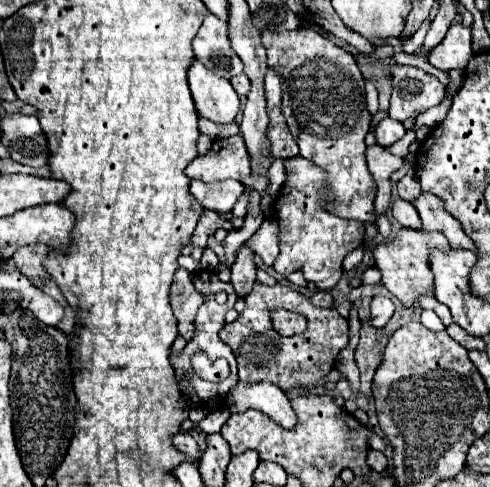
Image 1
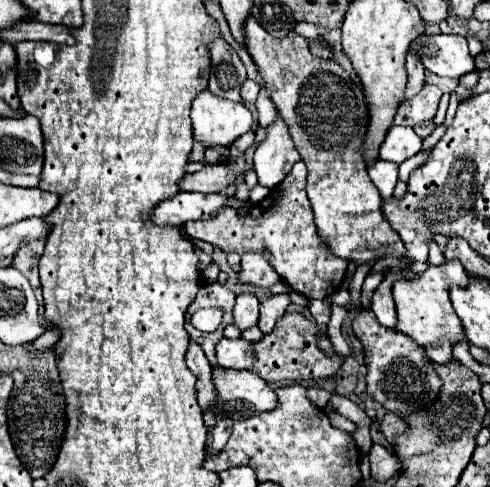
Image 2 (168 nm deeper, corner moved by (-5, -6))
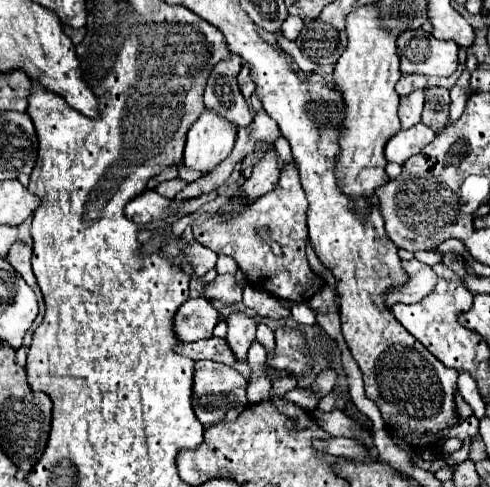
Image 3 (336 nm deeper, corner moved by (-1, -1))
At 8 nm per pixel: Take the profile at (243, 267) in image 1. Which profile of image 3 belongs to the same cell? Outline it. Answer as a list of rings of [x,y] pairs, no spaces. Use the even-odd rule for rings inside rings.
[[[232,311],[230,317],[226,319],[226,323],[228,323],[226,341],[232,347],[232,351],[236,353],[236,357],[240,357],[244,361],[248,347],[256,339],[256,321],[254,321],[254,317],[248,317],[244,311]]]

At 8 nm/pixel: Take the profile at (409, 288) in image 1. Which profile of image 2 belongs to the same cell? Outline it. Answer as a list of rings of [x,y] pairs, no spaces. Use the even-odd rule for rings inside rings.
[[[444,262],[442,266],[430,266],[426,272],[418,274],[414,280],[400,280],[394,286],[394,302],[396,302],[396,328],[408,336],[412,336],[414,342],[420,346],[436,346],[442,340],[448,340],[452,346],[460,340],[466,340],[460,318],[452,310],[450,304],[450,288],[452,286],[468,286],[468,274],[460,262]]]

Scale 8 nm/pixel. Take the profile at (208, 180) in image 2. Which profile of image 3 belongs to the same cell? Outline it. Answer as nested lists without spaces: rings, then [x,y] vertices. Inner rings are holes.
[[[170,179],[170,181],[160,183],[160,185],[156,187],[156,191],[158,191],[160,195],[164,195],[164,197],[176,197],[186,185],[188,185],[188,183],[182,181],[182,179]]]

